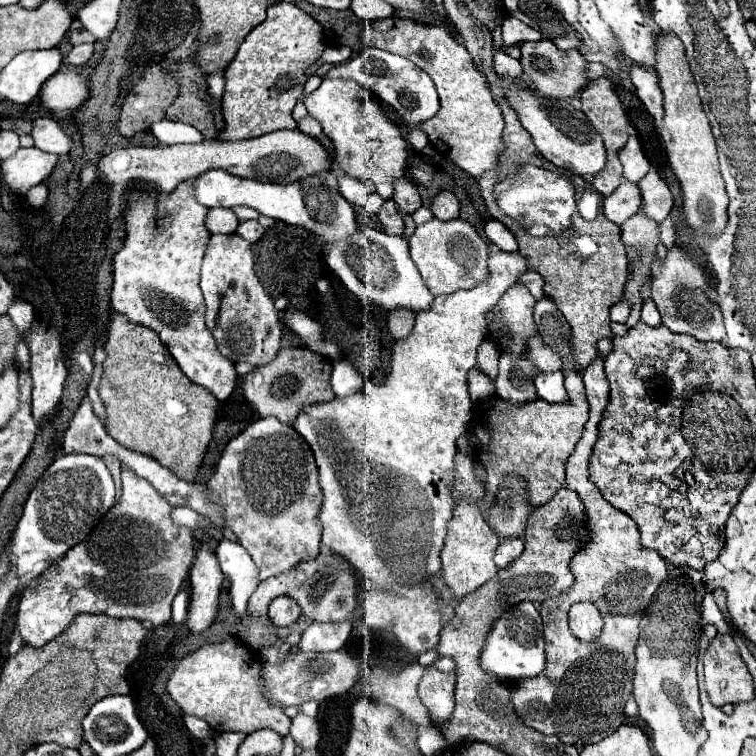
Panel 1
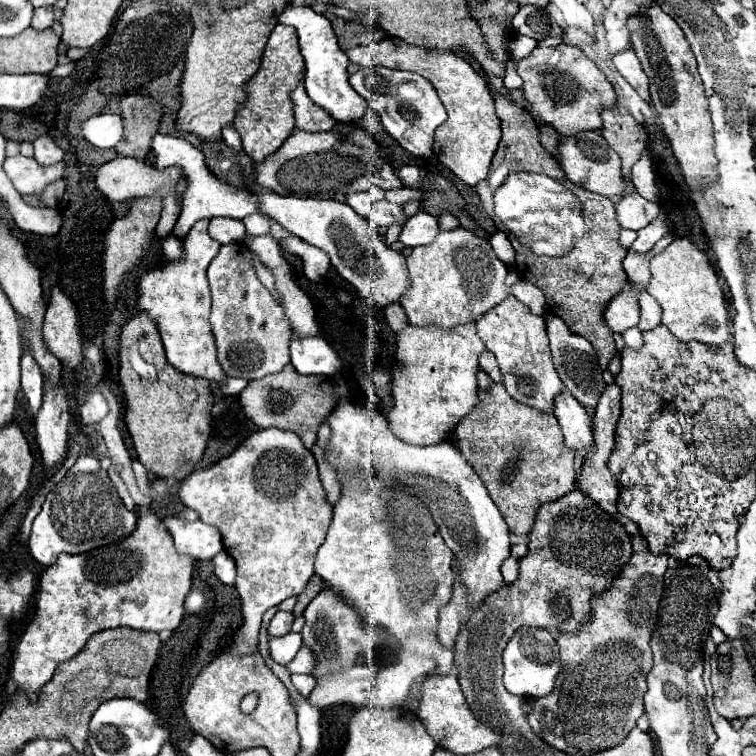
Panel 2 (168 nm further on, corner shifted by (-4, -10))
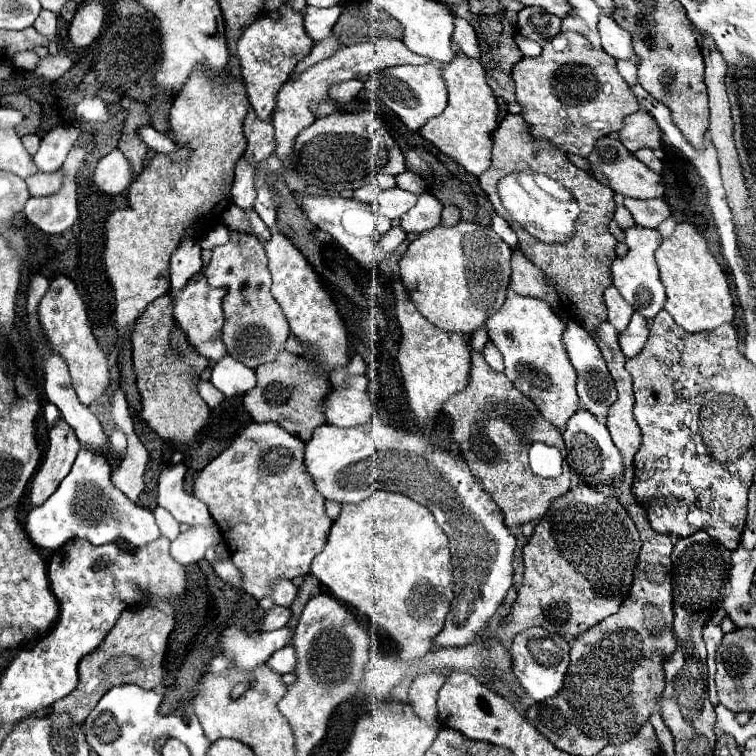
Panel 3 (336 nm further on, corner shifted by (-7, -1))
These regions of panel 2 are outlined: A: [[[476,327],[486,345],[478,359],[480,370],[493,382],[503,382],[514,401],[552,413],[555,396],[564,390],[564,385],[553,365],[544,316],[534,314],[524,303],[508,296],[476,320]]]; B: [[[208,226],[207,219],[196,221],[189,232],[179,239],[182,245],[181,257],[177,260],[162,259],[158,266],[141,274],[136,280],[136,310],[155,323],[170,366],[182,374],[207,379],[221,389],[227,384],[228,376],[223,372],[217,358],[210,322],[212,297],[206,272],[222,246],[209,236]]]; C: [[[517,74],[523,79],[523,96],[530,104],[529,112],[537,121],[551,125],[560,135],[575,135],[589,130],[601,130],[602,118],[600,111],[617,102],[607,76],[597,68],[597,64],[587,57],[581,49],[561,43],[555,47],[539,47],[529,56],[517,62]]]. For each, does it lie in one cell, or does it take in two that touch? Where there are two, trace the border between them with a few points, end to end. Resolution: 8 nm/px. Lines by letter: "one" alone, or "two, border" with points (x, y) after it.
A: two, border (486, 350), (494, 356), (502, 381)
B: one
C: one

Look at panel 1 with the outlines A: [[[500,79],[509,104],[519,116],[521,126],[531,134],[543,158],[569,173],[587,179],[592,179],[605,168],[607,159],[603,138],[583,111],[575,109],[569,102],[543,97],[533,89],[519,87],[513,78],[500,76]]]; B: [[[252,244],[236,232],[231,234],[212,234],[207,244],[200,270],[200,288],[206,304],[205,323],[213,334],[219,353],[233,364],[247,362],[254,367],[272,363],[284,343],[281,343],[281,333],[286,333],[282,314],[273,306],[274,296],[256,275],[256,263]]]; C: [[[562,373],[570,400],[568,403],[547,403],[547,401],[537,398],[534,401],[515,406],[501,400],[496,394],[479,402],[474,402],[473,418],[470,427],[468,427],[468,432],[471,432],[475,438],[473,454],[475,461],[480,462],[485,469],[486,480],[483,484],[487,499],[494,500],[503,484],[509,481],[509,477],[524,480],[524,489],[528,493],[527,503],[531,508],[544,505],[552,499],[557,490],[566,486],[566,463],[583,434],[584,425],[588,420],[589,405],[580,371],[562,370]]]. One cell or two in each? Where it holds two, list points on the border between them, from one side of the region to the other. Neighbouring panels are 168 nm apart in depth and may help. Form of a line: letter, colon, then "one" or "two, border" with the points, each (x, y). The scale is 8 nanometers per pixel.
A: one
B: one
C: one

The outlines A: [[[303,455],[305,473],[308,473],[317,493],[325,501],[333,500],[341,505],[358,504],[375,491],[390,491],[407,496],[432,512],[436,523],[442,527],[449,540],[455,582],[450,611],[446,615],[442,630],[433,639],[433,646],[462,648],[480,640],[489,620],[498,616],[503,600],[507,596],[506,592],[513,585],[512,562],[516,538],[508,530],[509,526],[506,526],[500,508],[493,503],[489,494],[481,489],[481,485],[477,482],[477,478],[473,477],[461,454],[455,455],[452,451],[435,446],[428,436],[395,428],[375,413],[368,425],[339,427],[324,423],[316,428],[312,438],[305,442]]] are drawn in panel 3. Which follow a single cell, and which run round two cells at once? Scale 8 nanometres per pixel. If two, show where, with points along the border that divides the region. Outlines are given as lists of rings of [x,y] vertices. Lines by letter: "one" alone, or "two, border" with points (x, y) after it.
A: one

